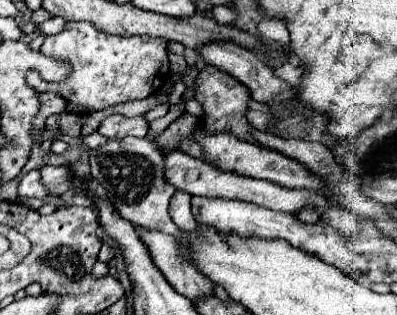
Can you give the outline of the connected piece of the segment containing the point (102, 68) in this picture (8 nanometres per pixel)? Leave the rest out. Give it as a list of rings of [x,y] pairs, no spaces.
[[[66,23],[64,31],[50,35],[40,51],[48,57],[68,59],[72,63],[72,73],[62,83],[48,83],[33,70],[26,73],[28,87],[38,93],[50,91],[60,95],[66,103],[86,107],[88,111],[102,111],[118,103],[146,99],[154,95],[170,77],[166,41],[162,37],[120,37],[96,31],[90,23]]]

